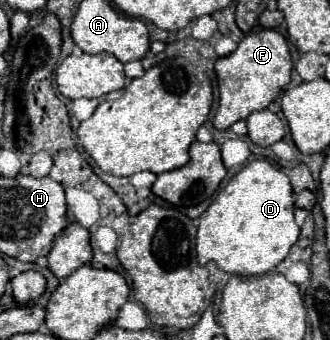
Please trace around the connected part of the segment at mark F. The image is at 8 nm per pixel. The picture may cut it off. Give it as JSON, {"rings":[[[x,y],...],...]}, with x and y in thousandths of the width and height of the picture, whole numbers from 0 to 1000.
{"rings":[[[794,85],[745,100],[709,156],[667,168],[652,182],[664,300],[648,374],[691,379],[721,350],[745,350],[758,332],[806,321],[879,244],[888,203],[870,118],[842,91]]]}

